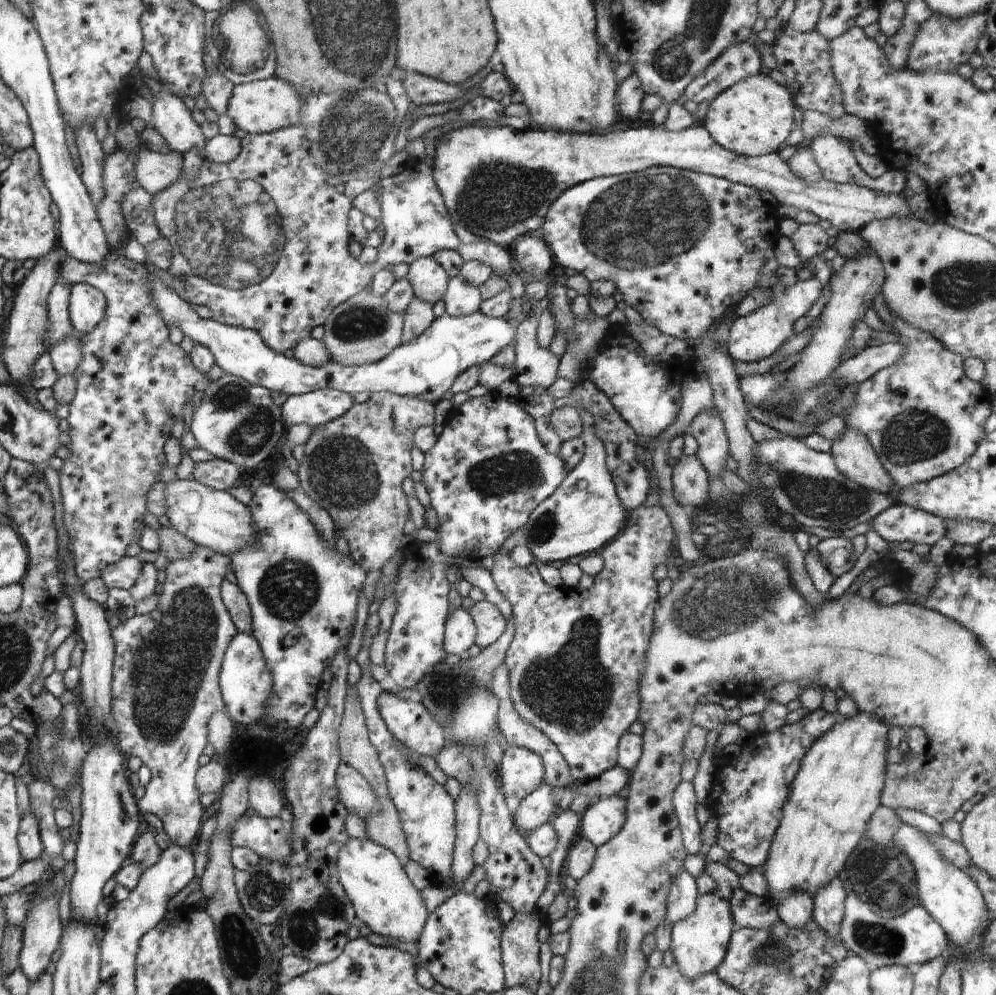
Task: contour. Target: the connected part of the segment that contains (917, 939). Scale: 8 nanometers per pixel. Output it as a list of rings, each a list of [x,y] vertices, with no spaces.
[[[848,893],[843,911],[841,941],[850,954],[866,961],[871,971],[890,965],[914,968],[930,962],[948,948],[947,934],[921,904],[907,910],[903,915],[888,918],[876,913],[871,906],[864,904],[861,898]]]

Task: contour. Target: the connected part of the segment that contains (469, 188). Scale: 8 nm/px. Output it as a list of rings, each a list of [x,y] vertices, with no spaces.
[[[468,125],[453,129],[444,136],[445,139],[436,140],[433,177],[444,197],[446,208],[449,208],[450,220],[466,228],[468,232],[502,248],[510,249],[516,243],[516,239],[540,228],[544,224],[547,210],[566,189],[596,177],[635,173],[657,166],[688,169],[696,173],[722,177],[733,183],[757,188],[759,191],[768,190],[776,197],[778,204],[794,206],[799,211],[813,212],[819,219],[829,220],[831,226],[836,226],[840,231],[861,230],[872,219],[913,216],[902,194],[884,196],[866,187],[835,183],[824,178],[817,181],[802,180],[791,171],[786,161],[780,159],[778,153],[757,157],[736,154],[722,148],[704,126],[690,126],[680,132],[658,131],[653,130],[652,127],[642,126],[630,127],[628,130],[608,130],[606,134],[595,135],[535,127],[516,130],[506,125],[494,127]]]

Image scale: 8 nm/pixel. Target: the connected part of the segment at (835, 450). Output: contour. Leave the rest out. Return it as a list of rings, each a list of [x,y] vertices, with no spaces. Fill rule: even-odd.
[[[844,426],[841,435],[834,439],[829,452],[836,468],[856,484],[882,494],[895,490],[894,482],[870,441],[855,428]]]

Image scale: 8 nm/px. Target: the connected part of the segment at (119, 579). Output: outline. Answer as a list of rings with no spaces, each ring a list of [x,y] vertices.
[[[126,557],[118,563],[111,564],[102,572],[100,578],[105,582],[108,589],[132,588],[142,576],[143,562],[138,557]]]

